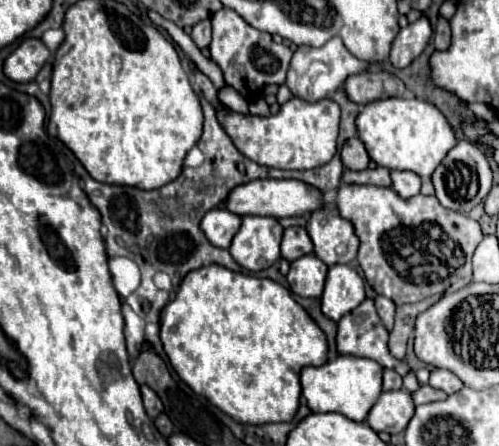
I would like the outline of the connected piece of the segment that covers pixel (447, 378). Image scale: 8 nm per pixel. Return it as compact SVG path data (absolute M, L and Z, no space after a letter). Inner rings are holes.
M434 370L434 372L430 374L428 384L432 384L432 388L444 390L446 394L458 392L458 390L464 386L464 382L462 382L456 374L452 374L450 370Z

